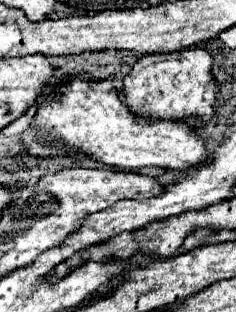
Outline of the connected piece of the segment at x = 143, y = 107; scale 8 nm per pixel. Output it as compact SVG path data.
M184 49L166 55L144 55L132 67L130 75L124 77L124 103L126 107L144 119L168 119L168 121L186 121L188 117L196 117L200 121L210 121L216 113L216 81L212 77L212 57L206 49Z

